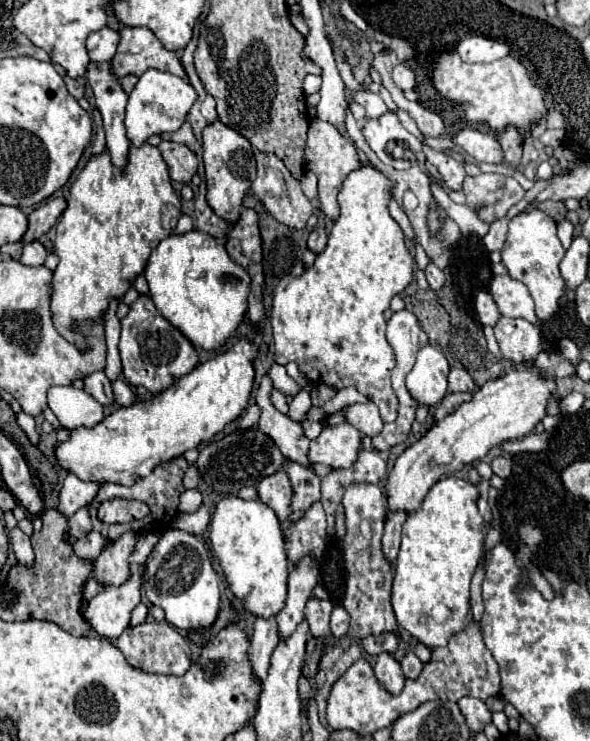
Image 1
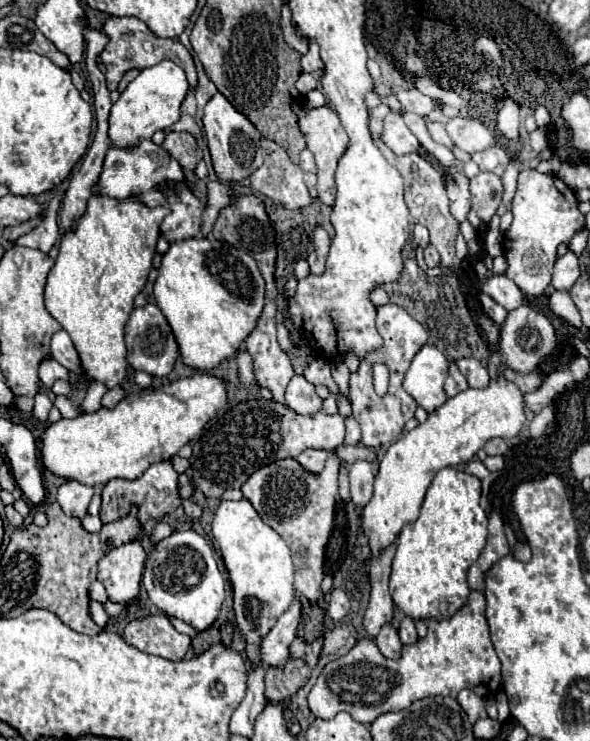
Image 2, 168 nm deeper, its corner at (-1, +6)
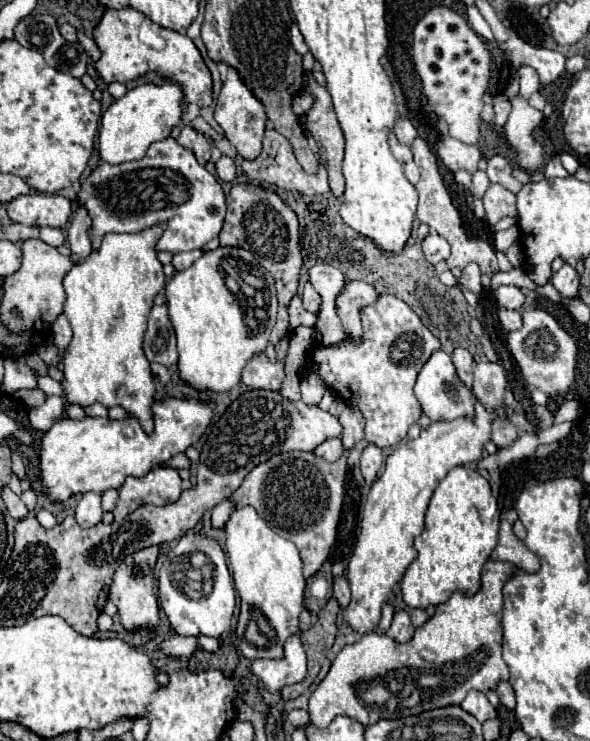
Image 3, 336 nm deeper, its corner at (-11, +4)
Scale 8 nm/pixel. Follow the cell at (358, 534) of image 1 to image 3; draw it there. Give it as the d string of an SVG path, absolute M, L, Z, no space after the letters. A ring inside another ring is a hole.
M370 443L368 447L364 447L362 457L360 457L360 467L362 467L362 475L364 475L368 485L374 483L382 463L384 463L384 457L382 457L382 449L378 445Z

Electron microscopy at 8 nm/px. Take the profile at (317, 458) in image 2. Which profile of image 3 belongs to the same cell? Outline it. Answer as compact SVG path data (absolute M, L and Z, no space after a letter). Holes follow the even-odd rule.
M330 437L330 439L326 439L324 443L320 443L320 445L314 449L314 453L316 453L318 457L326 459L326 461L338 461L340 455L344 453L344 447L342 447L342 441L340 441L338 437Z

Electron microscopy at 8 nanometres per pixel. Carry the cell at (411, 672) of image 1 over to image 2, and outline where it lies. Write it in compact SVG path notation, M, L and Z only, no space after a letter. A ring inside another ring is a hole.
M404 617L402 619L398 635L400 635L402 645L414 645L418 641L418 635L416 635L416 629L414 629L414 621L410 617Z

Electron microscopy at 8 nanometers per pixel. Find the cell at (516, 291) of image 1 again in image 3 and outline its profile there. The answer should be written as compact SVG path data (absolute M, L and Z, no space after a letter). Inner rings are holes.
M498 287L494 291L494 297L498 301L500 307L506 307L506 309L522 309L524 305L524 293L518 289L518 287Z

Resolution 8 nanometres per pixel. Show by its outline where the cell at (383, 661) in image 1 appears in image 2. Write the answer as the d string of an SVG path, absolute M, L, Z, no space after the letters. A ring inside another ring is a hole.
M384 625L382 631L378 633L376 637L376 645L380 649L380 653L386 657L386 659L400 659L400 653L402 653L402 643L398 639L398 633L392 625Z

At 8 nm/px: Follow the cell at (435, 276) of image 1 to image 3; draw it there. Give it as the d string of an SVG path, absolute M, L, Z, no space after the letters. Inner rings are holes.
M430 231L424 239L422 239L422 251L428 263L436 265L438 261L448 259L450 255L450 245L444 237L440 237L436 231Z

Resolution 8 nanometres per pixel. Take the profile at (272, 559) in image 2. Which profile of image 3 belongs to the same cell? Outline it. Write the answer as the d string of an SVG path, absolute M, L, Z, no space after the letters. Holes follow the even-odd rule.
M242 507L236 509L226 523L226 551L230 573L242 601L236 627L236 637L240 641L238 651L250 661L282 659L284 643L300 631L298 615L304 607L306 579L296 545L276 535L254 507Z

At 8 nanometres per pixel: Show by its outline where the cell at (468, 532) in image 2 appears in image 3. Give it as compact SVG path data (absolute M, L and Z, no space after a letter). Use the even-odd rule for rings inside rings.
M454 467L436 487L428 511L426 511L426 525L422 535L414 539L414 547L418 551L416 561L408 567L406 575L400 581L402 597L408 607L422 607L444 603L454 591L464 591L474 595L480 589L480 573L484 563L488 561L490 553L498 543L498 525L500 525L501 510L498 507L497 497L492 494L488 481L474 469Z

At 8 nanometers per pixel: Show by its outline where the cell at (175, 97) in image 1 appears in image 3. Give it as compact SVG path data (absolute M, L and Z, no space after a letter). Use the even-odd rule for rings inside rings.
M162 81L162 85L138 85L130 89L122 99L114 101L100 121L98 131L98 153L100 159L112 165L142 159L146 155L146 149L154 141L162 141L170 135L172 127L180 123L182 117L182 91L180 85Z

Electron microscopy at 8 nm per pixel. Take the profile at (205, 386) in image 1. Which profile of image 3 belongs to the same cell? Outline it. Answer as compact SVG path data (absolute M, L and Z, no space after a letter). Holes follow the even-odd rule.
M164 399L154 403L154 423L156 429L152 435L144 433L144 429L140 427L140 423L134 417L126 417L122 421L112 421L108 417L84 417L82 421L74 421L74 419L62 419L56 421L52 425L50 431L44 433L44 439L40 443L40 457L38 457L38 467L40 467L40 483L44 493L56 501L56 503L64 503L68 501L72 495L78 493L88 493L88 491L96 491L96 493L104 493L106 489L118 489L126 477L140 477L146 475L152 467L162 465L164 461L168 461L170 457L184 453L190 445L194 445L202 433L206 431L210 419L212 419L212 403L202 403L198 399Z

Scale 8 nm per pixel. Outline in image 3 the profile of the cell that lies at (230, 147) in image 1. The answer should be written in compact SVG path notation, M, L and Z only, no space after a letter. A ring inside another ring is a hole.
M228 67L228 77L222 85L218 103L216 103L216 111L214 111L216 121L220 123L220 127L224 129L228 141L236 147L238 155L244 159L254 159L256 155L260 155L260 143L264 137L264 127L266 127L266 113L264 113L264 105L252 95L252 91L244 85L244 81L240 79L238 71L234 67Z

